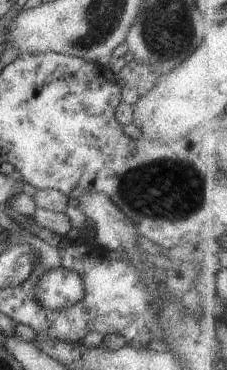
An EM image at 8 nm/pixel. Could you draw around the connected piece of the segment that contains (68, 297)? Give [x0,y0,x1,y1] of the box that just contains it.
[32,268,84,308]

